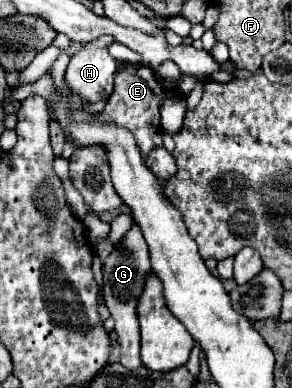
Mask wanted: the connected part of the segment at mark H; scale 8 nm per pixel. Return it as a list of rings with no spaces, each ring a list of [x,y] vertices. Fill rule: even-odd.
[[[109,35],[97,37],[95,41],[83,45],[69,61],[65,79],[67,85],[81,95],[83,101],[97,103],[113,93],[113,77],[117,71],[115,59],[109,55],[109,45],[113,39]]]

